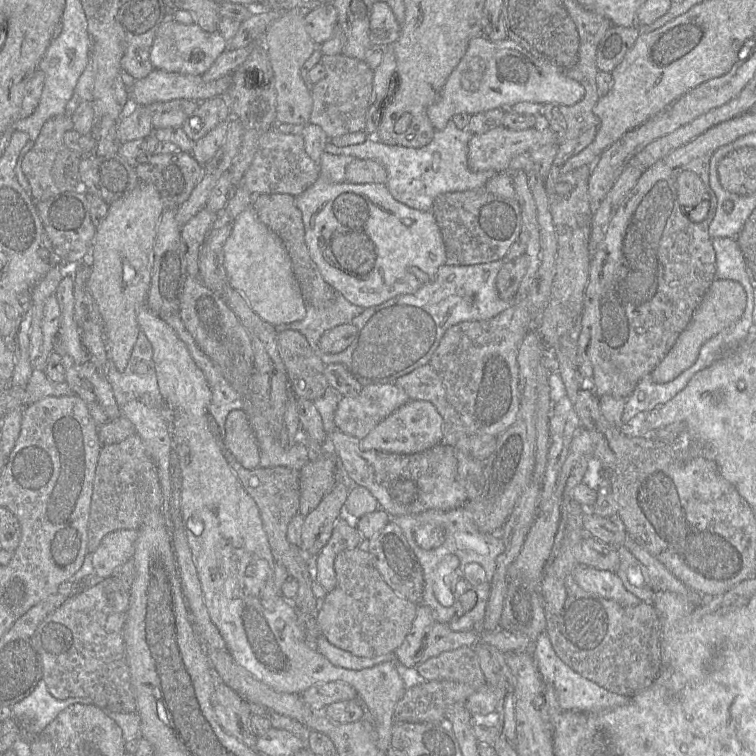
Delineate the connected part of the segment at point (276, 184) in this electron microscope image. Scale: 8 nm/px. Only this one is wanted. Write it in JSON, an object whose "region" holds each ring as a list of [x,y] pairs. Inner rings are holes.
{"region":[[[272,127],[260,137],[253,160],[245,172],[243,183],[253,195],[298,196],[312,186],[320,175],[320,165],[306,153],[302,136],[283,134]]]}

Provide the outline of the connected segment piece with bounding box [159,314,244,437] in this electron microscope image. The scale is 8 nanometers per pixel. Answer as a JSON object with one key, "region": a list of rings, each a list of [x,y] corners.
{"region":[[[166,314],[159,317],[186,344],[193,361],[203,372],[212,394],[211,402],[208,406],[208,413],[217,423],[221,436],[223,437],[225,433],[225,421],[228,414],[233,410],[244,411],[244,400],[242,396],[232,387],[212,360],[199,348],[178,314]]]}

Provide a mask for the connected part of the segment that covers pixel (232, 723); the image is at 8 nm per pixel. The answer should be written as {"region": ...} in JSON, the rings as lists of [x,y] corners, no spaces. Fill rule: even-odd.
{"region":[[[218,682],[211,697],[217,720],[222,728],[251,749],[257,736],[250,730],[252,713],[249,702],[222,682]]]}

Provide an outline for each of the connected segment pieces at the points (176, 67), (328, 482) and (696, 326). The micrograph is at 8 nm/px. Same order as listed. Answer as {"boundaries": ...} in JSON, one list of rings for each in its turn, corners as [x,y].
{"boundaries":[[[[164,20],[159,26],[150,51],[153,67],[170,73],[202,76],[227,48],[221,34],[206,32],[197,24],[182,24],[174,20]]],[[[332,454],[309,461],[299,471],[300,504],[298,513],[306,516],[338,482],[337,458]]],[[[715,279],[693,313],[689,324],[664,359],[651,372],[652,380],[658,384],[664,384],[674,380],[690,368],[697,360],[701,347],[708,340],[742,317],[746,303],[746,292],[738,282],[729,279]]]]}

